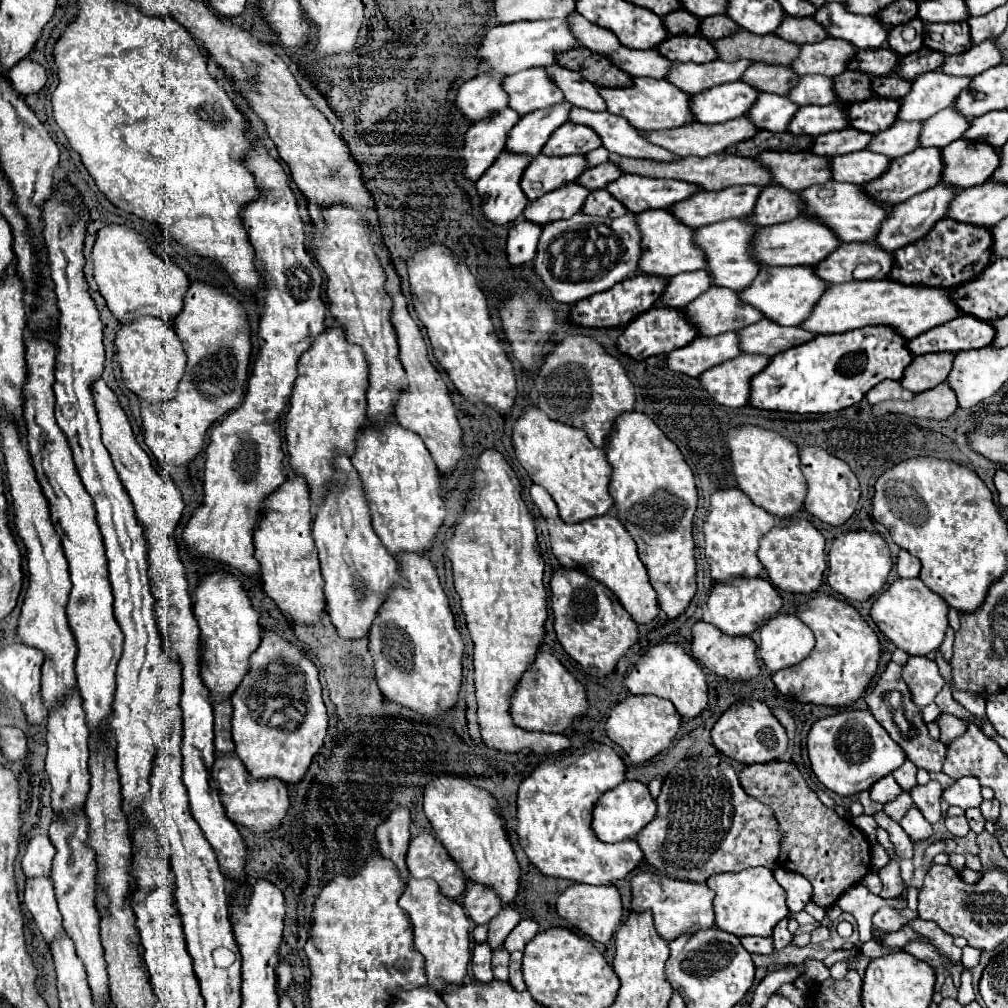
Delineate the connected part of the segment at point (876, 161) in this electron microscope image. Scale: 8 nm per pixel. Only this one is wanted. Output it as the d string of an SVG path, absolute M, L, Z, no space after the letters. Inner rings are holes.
M862 149L862 151L854 151L850 155L828 157L828 163L830 163L834 181L864 185L864 183L880 177L882 171L888 169L890 159Z

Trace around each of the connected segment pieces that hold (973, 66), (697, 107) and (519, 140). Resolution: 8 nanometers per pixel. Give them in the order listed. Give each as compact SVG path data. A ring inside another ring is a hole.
M984 41L978 45L972 45L966 53L960 55L948 55L942 63L942 71L946 75L956 77L974 77L990 67L996 67L1002 61L1002 53L998 51L994 41Z
M734 81L734 83L726 83L722 87L710 87L710 91L702 91L702 93L692 95L690 97L690 111L698 123L722 123L728 119L742 117L750 109L750 103L754 103L756 97L758 97L758 93L754 91L754 87L750 87L744 81Z
M564 101L558 103L558 107L548 107L546 111L532 111L530 115L526 115L526 119L520 119L516 127L510 129L504 149L516 155L536 157L554 129L566 123L568 109L570 103Z

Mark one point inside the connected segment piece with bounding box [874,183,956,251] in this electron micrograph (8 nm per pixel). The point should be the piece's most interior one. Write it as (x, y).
(906, 222)

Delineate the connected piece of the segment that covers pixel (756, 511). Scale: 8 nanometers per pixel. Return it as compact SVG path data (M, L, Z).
M722 489L716 491L710 499L710 513L704 523L704 537L706 537L706 561L710 563L712 579L726 581L730 577L760 577L762 563L756 557L760 547L760 537L774 527L776 519L764 511L762 507L754 505L750 497L740 489Z

